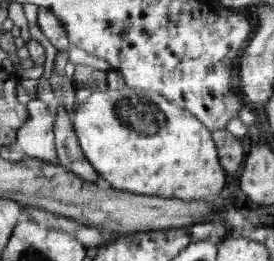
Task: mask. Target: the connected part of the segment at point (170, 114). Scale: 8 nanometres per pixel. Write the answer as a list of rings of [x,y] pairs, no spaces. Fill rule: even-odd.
[[[110,69],[106,72],[106,82],[106,90],[94,91],[87,101],[82,105],[78,104],[72,124],[83,155],[113,189],[166,199],[200,199],[216,195],[224,189],[228,176],[220,165],[216,143],[212,139],[211,131],[193,113],[150,89],[128,87],[118,70]]]

